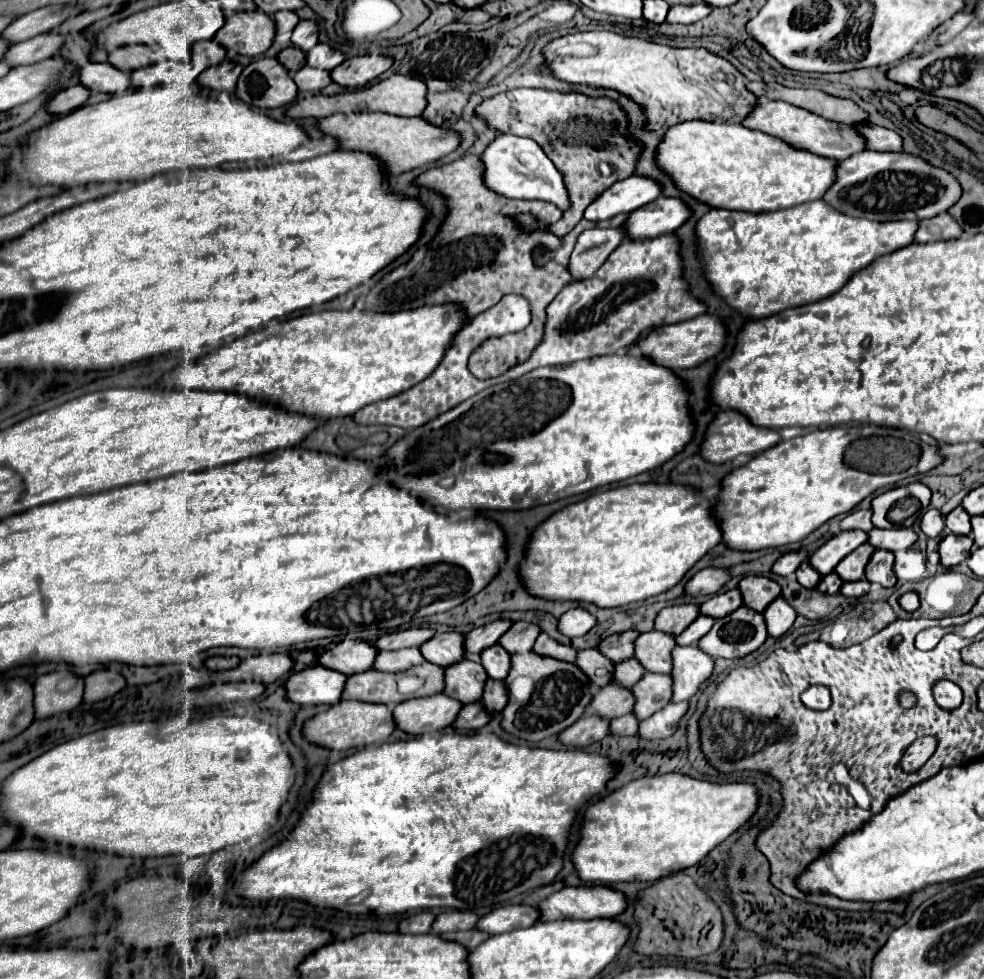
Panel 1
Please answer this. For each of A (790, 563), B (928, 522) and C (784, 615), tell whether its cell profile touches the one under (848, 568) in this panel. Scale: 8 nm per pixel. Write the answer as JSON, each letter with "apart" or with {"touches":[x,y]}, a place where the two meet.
{"A":"apart","B":"apart","C":"apart"}

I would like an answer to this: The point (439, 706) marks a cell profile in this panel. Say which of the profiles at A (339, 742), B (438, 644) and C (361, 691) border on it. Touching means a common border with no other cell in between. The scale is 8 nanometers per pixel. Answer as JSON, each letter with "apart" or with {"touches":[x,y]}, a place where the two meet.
{"A":{"touches":[393,716]},"B":"apart","C":{"touches":[403,700]}}

